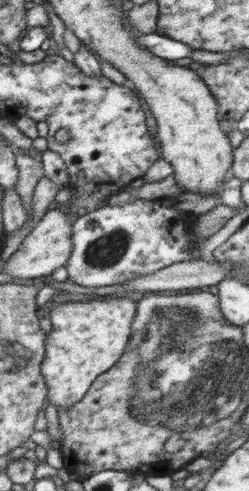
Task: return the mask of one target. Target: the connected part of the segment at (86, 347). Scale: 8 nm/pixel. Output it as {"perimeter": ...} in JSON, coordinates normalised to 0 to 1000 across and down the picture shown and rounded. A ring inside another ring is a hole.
{"perimeter":[[[510,601],[221,621],[201,635],[209,668],[185,682],[181,727],[161,743],[189,788],[185,825],[293,827],[357,796],[398,764],[450,752],[518,701],[546,633],[546,615]]]}

